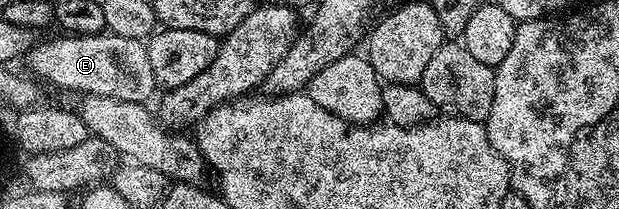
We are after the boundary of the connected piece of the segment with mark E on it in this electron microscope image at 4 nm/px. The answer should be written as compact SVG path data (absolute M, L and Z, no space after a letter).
M107 31L94 35L59 35L54 41L37 40L30 47L30 51L24 54L23 64L28 64L27 72L35 78L45 77L52 85L60 89L69 89L75 95L106 95L113 97L115 101L139 101L151 102L152 92L157 92L158 86L154 79L154 71L150 68L148 47L144 41L138 39L122 39L122 35L114 35Z

